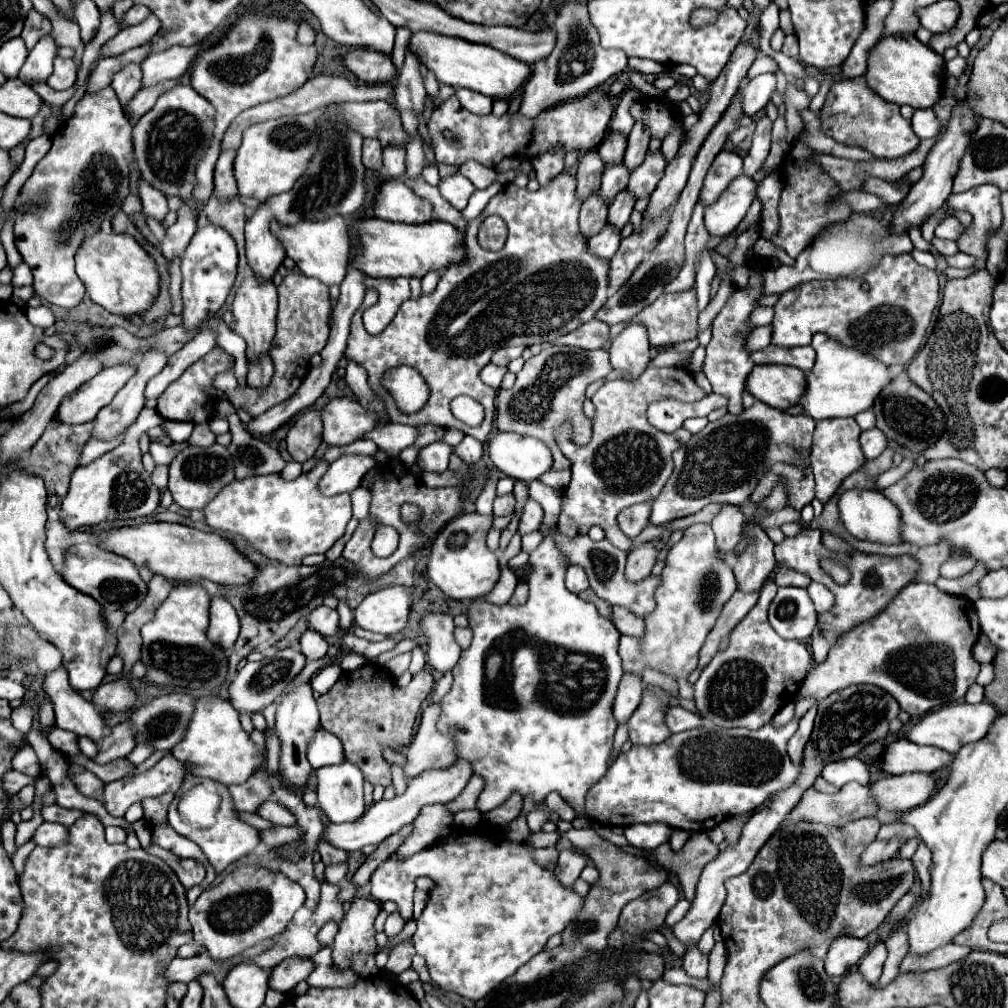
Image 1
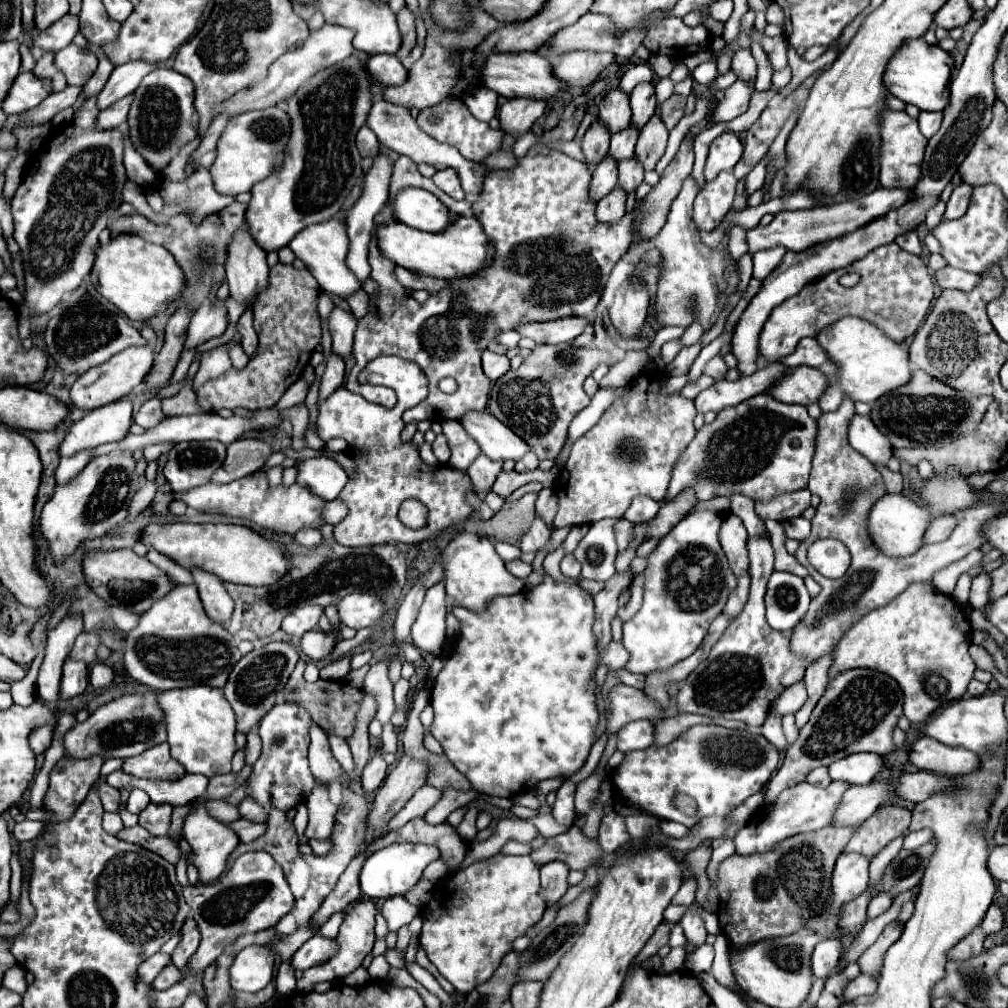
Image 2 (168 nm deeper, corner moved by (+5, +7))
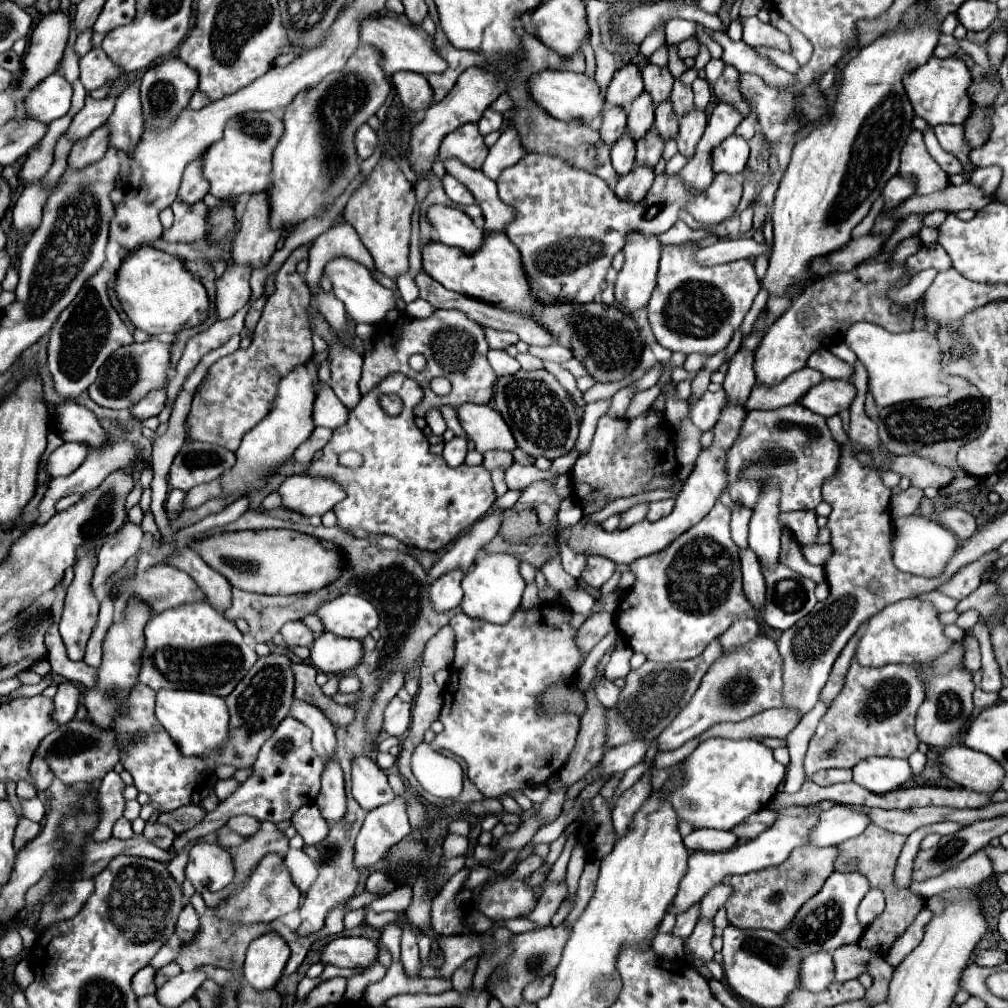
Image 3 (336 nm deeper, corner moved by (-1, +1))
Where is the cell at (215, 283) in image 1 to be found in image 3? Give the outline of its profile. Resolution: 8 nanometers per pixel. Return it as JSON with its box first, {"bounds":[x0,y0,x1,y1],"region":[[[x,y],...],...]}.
{"bounds":[132,387,166,421],"region":[[[166,387],[156,389],[156,391],[150,391],[140,403],[136,403],[132,407],[132,415],[144,421],[144,419],[148,419],[152,415],[158,415],[162,411],[164,403],[166,403]]]}

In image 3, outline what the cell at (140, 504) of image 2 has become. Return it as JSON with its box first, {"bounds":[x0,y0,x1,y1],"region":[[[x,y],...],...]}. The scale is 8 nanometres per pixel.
{"bounds":[92,521,144,589],"region":[[[128,521],[116,535],[110,535],[98,553],[98,565],[92,577],[92,589],[104,585],[124,563],[132,557],[144,539],[144,531],[140,525]]]}

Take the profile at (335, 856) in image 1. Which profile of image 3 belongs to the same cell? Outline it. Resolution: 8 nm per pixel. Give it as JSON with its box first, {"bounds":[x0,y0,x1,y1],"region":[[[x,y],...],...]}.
{"bounds":[316,759,346,825],"region":[[[336,759],[326,763],[322,775],[322,789],[316,797],[316,805],[322,817],[332,825],[338,823],[346,813],[346,795],[344,795],[344,775]]]}

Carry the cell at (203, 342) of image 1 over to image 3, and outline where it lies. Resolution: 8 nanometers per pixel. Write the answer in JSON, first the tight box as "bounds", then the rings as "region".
{"bounds":[216,267,250,319],"region":[[[228,267],[224,275],[216,281],[216,315],[218,319],[230,319],[238,309],[242,309],[250,299],[250,271],[240,271],[240,267]]]}

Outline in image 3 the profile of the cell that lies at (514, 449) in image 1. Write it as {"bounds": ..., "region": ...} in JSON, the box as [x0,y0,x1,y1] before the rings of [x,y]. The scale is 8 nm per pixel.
{"bounds":[458,403,516,451],"region":[[[466,403],[458,409],[458,421],[470,439],[476,443],[476,451],[514,451],[516,439],[502,415],[494,411],[490,405],[472,405]]]}

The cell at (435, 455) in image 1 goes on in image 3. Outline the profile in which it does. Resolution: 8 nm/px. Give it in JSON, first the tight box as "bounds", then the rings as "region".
{"bounds":[442,437,466,467],"region":[[[454,437],[452,441],[444,443],[444,453],[442,457],[446,459],[446,463],[450,467],[458,467],[464,463],[464,457],[466,457],[466,439],[464,437]]]}

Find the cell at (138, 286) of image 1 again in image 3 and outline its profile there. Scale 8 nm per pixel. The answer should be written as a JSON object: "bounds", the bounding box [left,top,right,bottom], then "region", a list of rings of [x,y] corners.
{"bounds":[112,245,208,335],"region":[[[144,245],[122,261],[112,289],[136,329],[148,335],[178,333],[180,329],[200,325],[208,315],[208,295],[204,285],[182,265],[180,259]]]}

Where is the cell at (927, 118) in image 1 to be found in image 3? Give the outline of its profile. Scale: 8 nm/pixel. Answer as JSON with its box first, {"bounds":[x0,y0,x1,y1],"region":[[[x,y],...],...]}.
{"bounds":[934,125,972,173],"region":[[[936,125],[934,133],[938,137],[940,147],[950,151],[952,155],[956,155],[965,173],[971,172],[972,170],[968,166],[970,151],[964,151],[964,129],[962,129],[962,125]]]}

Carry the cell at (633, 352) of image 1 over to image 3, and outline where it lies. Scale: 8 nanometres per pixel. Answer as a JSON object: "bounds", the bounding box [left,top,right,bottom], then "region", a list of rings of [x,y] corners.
{"bounds":[616,233,660,315],"region":[[[632,233],[624,247],[624,267],[616,281],[616,303],[626,315],[644,309],[656,287],[656,273],[660,261],[658,237],[644,237]]]}

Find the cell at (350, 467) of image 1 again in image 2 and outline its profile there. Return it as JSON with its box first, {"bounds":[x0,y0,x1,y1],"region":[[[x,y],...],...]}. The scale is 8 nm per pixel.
{"bounds":[296,457,348,501],"region":[[[330,457],[306,459],[306,461],[298,463],[296,469],[298,469],[296,483],[310,489],[310,493],[314,493],[326,501],[336,499],[348,481],[346,471]]]}

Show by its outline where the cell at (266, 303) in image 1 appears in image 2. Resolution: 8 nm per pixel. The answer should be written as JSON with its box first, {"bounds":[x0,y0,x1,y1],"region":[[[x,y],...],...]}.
{"bounds":[226,225,268,305],"region":[[[246,225],[234,233],[234,241],[228,245],[226,279],[230,295],[238,301],[248,299],[250,305],[254,297],[268,287],[266,251],[254,241]]]}

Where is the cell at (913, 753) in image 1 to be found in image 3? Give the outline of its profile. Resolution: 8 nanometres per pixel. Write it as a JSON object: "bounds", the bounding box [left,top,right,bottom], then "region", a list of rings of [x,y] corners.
{"bounds":[938,745,1004,791],"region":[[[952,745],[938,755],[940,771],[954,783],[974,791],[996,791],[1002,783],[1004,769],[992,757],[972,751],[964,745]]]}

